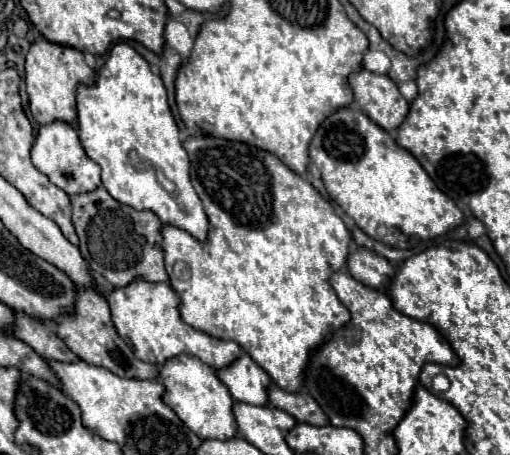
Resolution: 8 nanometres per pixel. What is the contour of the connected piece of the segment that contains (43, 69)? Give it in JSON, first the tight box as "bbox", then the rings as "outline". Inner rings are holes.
{"bbox":[25,36,95,124],"outline":[[[39,36],[25,56],[25,88],[29,94],[31,114],[39,124],[49,124],[53,120],[63,120],[71,124],[77,118],[75,88],[79,82],[93,84],[93,80],[95,72],[85,64],[83,52],[77,48],[55,44]]]}

